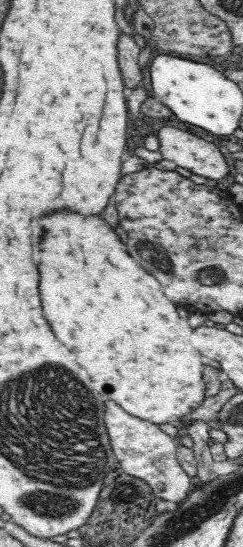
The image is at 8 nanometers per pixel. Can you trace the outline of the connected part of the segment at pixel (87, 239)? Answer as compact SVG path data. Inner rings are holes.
M61 209L57 213L43 215L43 229L47 233L43 233L43 243L39 243L39 251L41 251L39 293L41 293L41 301L43 301L41 303L43 318L47 319L47 324L51 325L53 335L79 355L79 365L87 369L86 373L90 376L91 382L94 383L95 391L100 393L105 400L113 401L127 413L147 419L154 424L168 421L178 426L175 421L185 417L191 409L200 407L207 396L205 395L206 386L203 379L205 365L201 361L201 352L192 344L194 329L190 327L189 319L181 318L179 311L177 311L178 305L166 299L162 285L127 253L119 235L111 229L111 225L101 215L89 217L89 215L79 215L71 209Z

